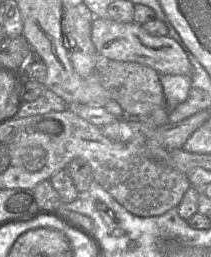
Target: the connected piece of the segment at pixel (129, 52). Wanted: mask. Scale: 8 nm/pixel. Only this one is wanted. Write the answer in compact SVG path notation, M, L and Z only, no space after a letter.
M97 18L92 22L92 41L98 51L99 55L111 60L137 62L149 66L156 70L159 75L187 75L192 73L192 65L188 59L183 48L170 35L167 36L153 36L148 33L141 24L132 22L117 22L111 18Z

